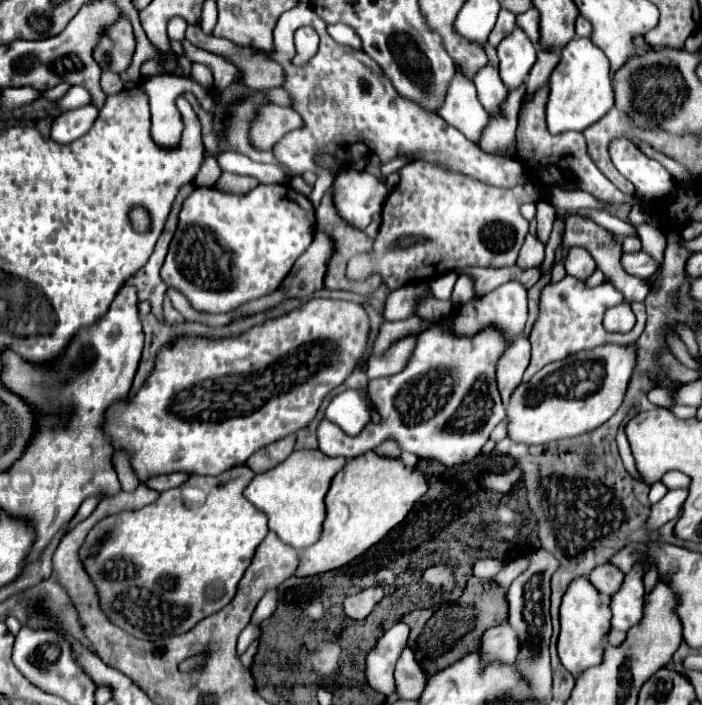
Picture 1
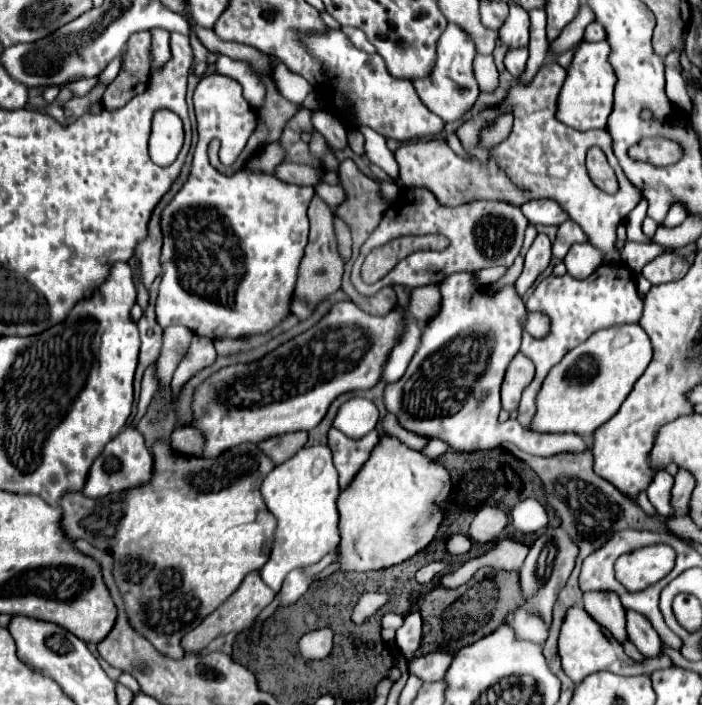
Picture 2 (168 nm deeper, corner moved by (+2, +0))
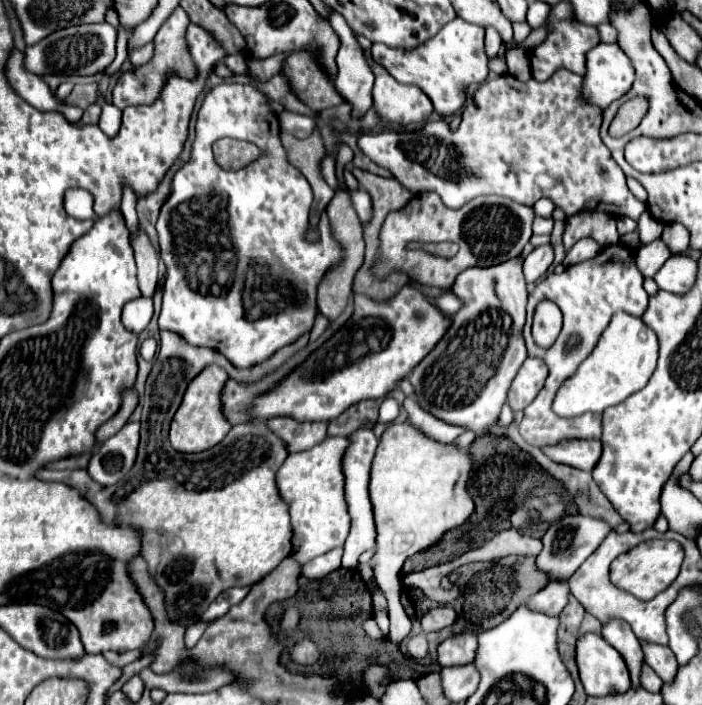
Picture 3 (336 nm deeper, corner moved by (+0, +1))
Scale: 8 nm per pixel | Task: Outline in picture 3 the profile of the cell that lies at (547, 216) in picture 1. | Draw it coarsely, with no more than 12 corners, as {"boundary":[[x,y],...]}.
{"boundary":[[551,245],[535,247],[523,263],[527,283],[539,281],[553,263]]}

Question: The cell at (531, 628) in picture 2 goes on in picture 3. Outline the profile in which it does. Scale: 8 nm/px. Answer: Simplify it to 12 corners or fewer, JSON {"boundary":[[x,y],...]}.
{"boundary":[[549,581],[527,605],[557,617],[567,605],[567,581]]}

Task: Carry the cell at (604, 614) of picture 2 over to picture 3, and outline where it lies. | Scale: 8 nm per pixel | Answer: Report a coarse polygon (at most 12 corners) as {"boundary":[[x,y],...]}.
{"boundary":[[625,621],[603,625],[603,637],[627,663],[639,689],[643,649]]}

